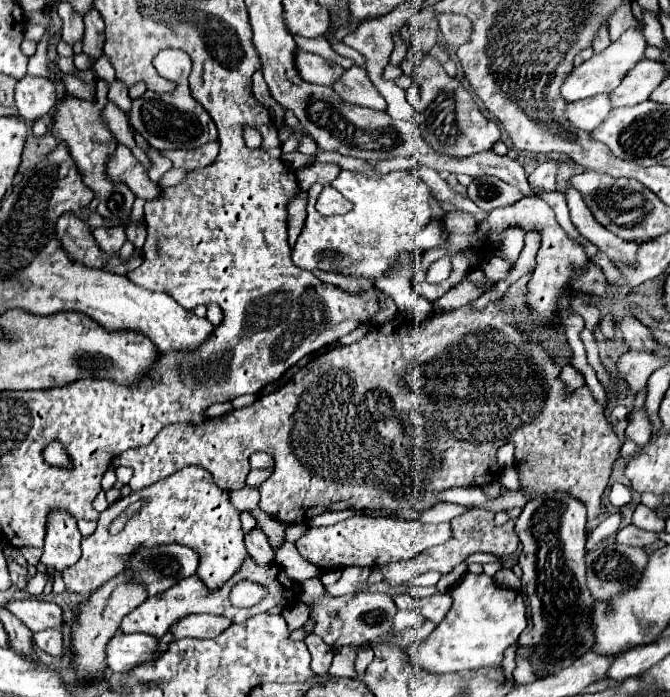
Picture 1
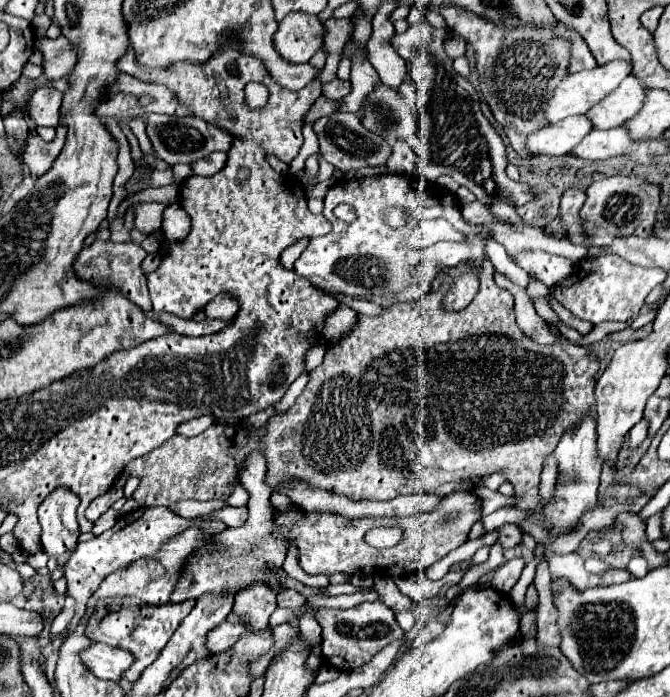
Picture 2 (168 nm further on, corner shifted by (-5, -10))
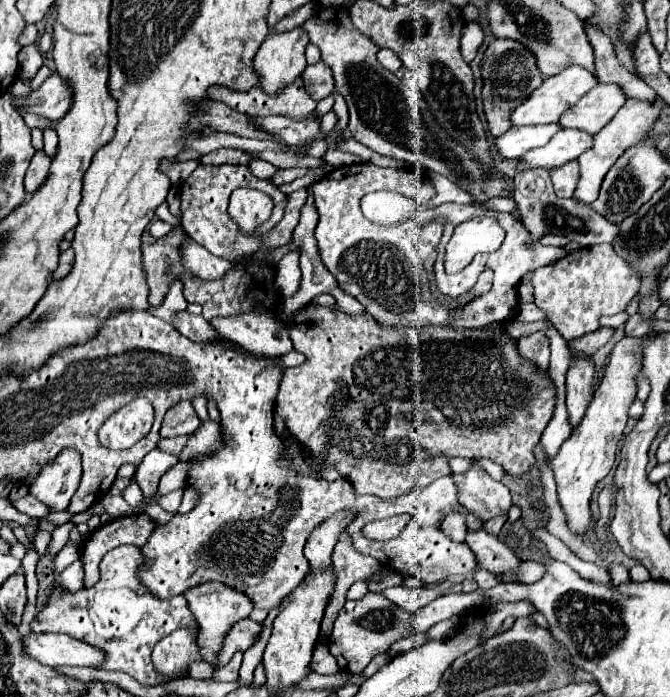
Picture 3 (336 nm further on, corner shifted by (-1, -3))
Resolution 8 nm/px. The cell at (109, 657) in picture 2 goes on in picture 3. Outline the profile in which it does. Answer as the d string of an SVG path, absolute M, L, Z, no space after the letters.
M31 633L23 641L27 647L27 653L49 667L55 667L55 665L101 667L103 659L105 659L105 655L103 655L103 651L99 651L99 647L91 647L89 643L83 643L69 635L57 635L57 633L35 635L35 633Z

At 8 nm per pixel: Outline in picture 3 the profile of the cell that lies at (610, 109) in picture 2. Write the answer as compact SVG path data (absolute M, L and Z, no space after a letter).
M599 83L585 93L577 105L567 109L559 123L561 127L573 127L595 135L615 117L625 101L627 95L623 95L623 89L617 83Z

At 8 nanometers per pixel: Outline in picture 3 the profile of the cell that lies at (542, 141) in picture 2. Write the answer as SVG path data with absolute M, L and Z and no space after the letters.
M559 123L549 125L527 125L527 127L511 127L507 133L497 137L495 149L507 159L519 159L527 151L535 147L543 147L555 131L559 131Z

